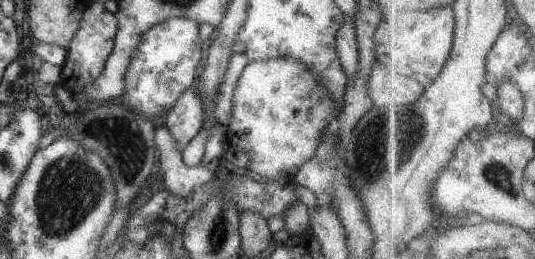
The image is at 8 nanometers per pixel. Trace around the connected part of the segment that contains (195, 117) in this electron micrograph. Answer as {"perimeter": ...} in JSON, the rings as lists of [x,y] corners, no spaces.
{"perimeter":[[[188,89],[180,95],[172,109],[168,111],[165,126],[181,152],[203,128],[205,123],[203,113],[201,101],[193,89]]]}

